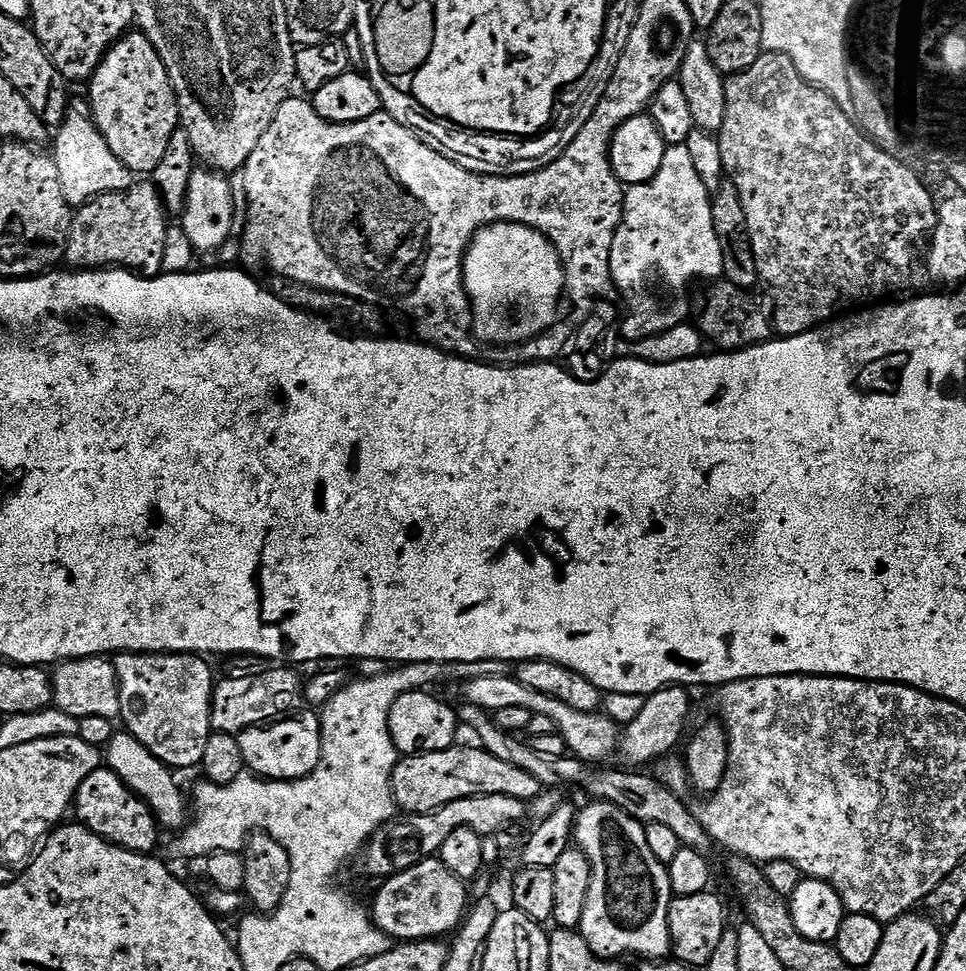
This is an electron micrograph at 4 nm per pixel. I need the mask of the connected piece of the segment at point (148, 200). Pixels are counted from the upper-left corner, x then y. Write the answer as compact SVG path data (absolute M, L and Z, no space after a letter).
M136 182L125 192L106 194L83 205L73 215L64 260L72 263L69 265L76 270L123 268L145 280L152 280L165 271L163 250L170 226L164 222L164 216L165 206L156 193L156 185L151 182Z

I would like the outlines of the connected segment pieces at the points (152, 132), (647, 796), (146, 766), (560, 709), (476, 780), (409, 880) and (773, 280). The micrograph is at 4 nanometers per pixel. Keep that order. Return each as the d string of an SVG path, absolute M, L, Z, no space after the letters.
M139 30L129 31L121 37L119 43L113 44L112 49L105 54L104 61L97 66L88 86L88 96L92 99L92 122L106 146L110 146L110 150L126 165L129 172L151 174L158 162L162 162L166 146L170 146L170 138L180 128L180 111L172 83L166 74L166 66L144 33Z
M594 770L590 776L584 780L584 788L589 792L593 801L606 800L609 804L618 806L626 814L630 814L630 818L634 818L642 825L651 826L651 824L657 824L660 828L665 828L668 832L673 832L674 835L680 839L679 843L685 848L692 848L696 852L702 852L705 854L711 853L711 848L714 848L714 842L709 838L708 831L701 826L699 819L691 812L682 801L676 797L677 793L673 789L669 788L667 783L655 780L652 776L643 776L643 771L640 770L628 770L632 772L596 772L600 770Z
M116 730L112 733L112 741L106 746L106 764L122 783L135 792L141 800L147 804L156 818L156 823L161 829L178 828L183 829L190 820L190 800L180 789L180 784L175 780L173 769L168 768L138 738L134 738L126 730Z
M480 676L468 681L463 690L464 700L487 712L496 712L509 706L520 706L522 710L530 710L533 716L545 716L554 722L557 733L568 743L567 751L575 759L582 760L588 766L596 766L599 760L608 760L618 752L618 728L608 716L600 716L599 711L583 712L566 706L566 702L558 702L558 698L550 698L546 694L538 694L538 690L530 690L522 686L515 677Z
M453 746L426 755L407 756L397 761L392 775L392 794L397 807L403 813L409 815L430 813L462 798L490 794L502 794L506 798L518 798L525 802L531 802L541 795L542 786L538 778L526 774L524 768L510 766L510 762L494 758L479 746L460 747Z
M438 858L420 860L381 884L376 901L370 904L370 915L376 926L396 942L444 938L447 932L455 933L463 925L469 911L465 881L450 874Z
M764 54L758 63L754 66L750 66L750 70L745 72L739 72L737 76L731 77L725 83L724 86L724 97L727 98L726 102L726 118L722 122L720 131L718 133L718 139L720 141L720 149L722 150L722 166L724 167L724 175L726 177L727 183L734 186L734 190L737 191L738 198L742 204L742 210L746 216L746 226L748 227L748 238L747 241L754 254L754 262L756 263L756 269L760 275L759 283L770 284L772 287L768 290L768 298L770 300L768 304L768 312L766 311L766 319L770 325L771 331L775 333L777 337L783 338L785 336L801 336L807 332L813 332L816 328L823 328L833 322L839 321L841 318L847 317L849 314L856 314L861 311L862 306L876 306L881 302L887 301L889 298L896 298L899 292L904 292L912 284L912 279L916 276L916 267L921 267L922 264L922 252L916 249L916 243L920 239L927 237L929 233L933 231L936 227L936 222L938 219L938 204L937 201L932 201L932 196L928 193L928 188L923 184L921 177L914 173L909 168L904 168L902 164L896 161L894 158L890 157L888 154L884 154L882 150L879 149L878 145L867 136L856 126L853 121L853 117L849 115L845 109L838 106L838 102L834 102L834 98L830 98L827 94L822 91L821 88L814 88L811 84L807 84L802 78L802 74L798 74L796 67L790 62L790 58L785 56L777 56L775 54Z

